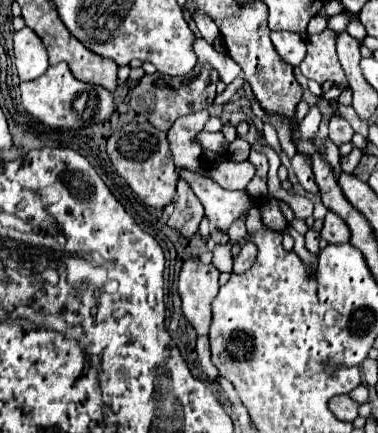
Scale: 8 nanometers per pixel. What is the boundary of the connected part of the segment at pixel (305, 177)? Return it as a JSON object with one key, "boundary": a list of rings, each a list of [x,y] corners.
{"boundary":[[[295,154],[293,158],[293,170],[295,170],[295,176],[299,180],[299,184],[309,192],[309,194],[319,194],[319,188],[313,180],[313,172],[311,172],[311,164],[309,164],[309,158],[303,156],[303,154]]]}

